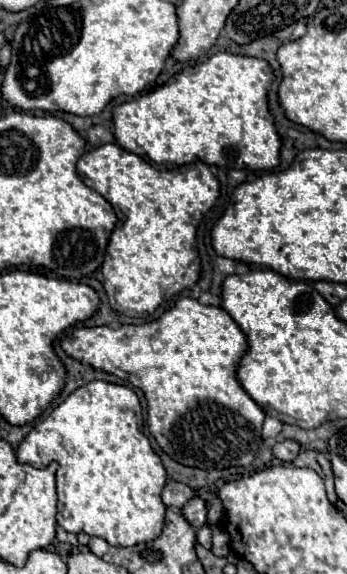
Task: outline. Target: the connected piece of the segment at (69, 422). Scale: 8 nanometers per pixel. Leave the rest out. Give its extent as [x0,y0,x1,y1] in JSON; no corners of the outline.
[16,380,166,546]

